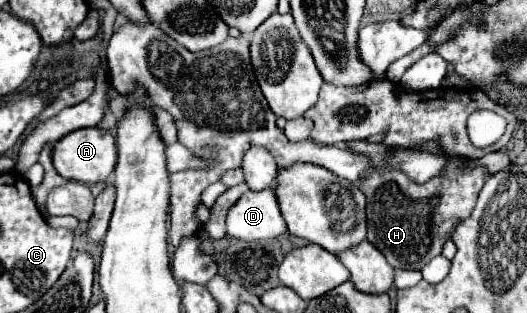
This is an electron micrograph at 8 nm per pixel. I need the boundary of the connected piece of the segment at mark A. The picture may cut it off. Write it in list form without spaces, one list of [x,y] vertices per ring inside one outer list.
[[[80,128],[76,132],[70,132],[68,136],[60,138],[52,148],[52,164],[60,176],[66,180],[76,180],[82,184],[96,184],[104,182],[110,172],[116,166],[116,144],[114,136],[108,130],[100,128]]]

